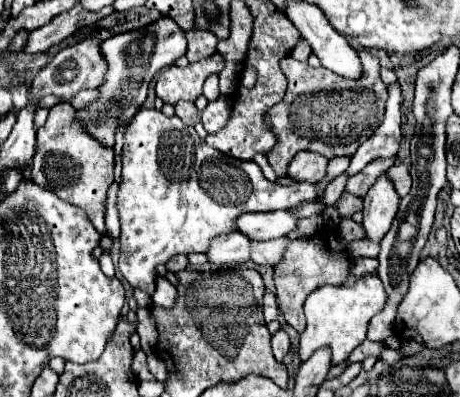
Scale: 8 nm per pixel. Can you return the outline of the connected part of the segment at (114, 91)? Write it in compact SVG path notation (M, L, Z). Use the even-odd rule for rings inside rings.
M162 16L150 26L144 26L140 30L116 34L100 44L102 58L108 66L104 74L104 84L98 88L100 96L98 100L82 110L76 110L76 120L90 132L90 136L106 148L114 148L116 142L116 128L122 124L128 124L134 114L142 108L146 100L146 90L154 74L166 66L172 66L180 56L186 52L186 38L184 30L176 26L172 18Z

